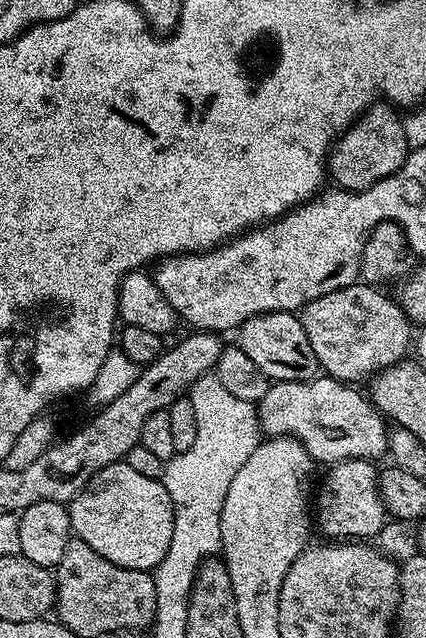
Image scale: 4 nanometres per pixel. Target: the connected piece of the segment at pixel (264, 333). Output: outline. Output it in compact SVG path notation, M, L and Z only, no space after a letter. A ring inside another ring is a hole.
M267 312L247 320L235 334L236 345L240 346L247 356L273 382L309 382L318 377L317 357L303 332L300 317L293 312Z

